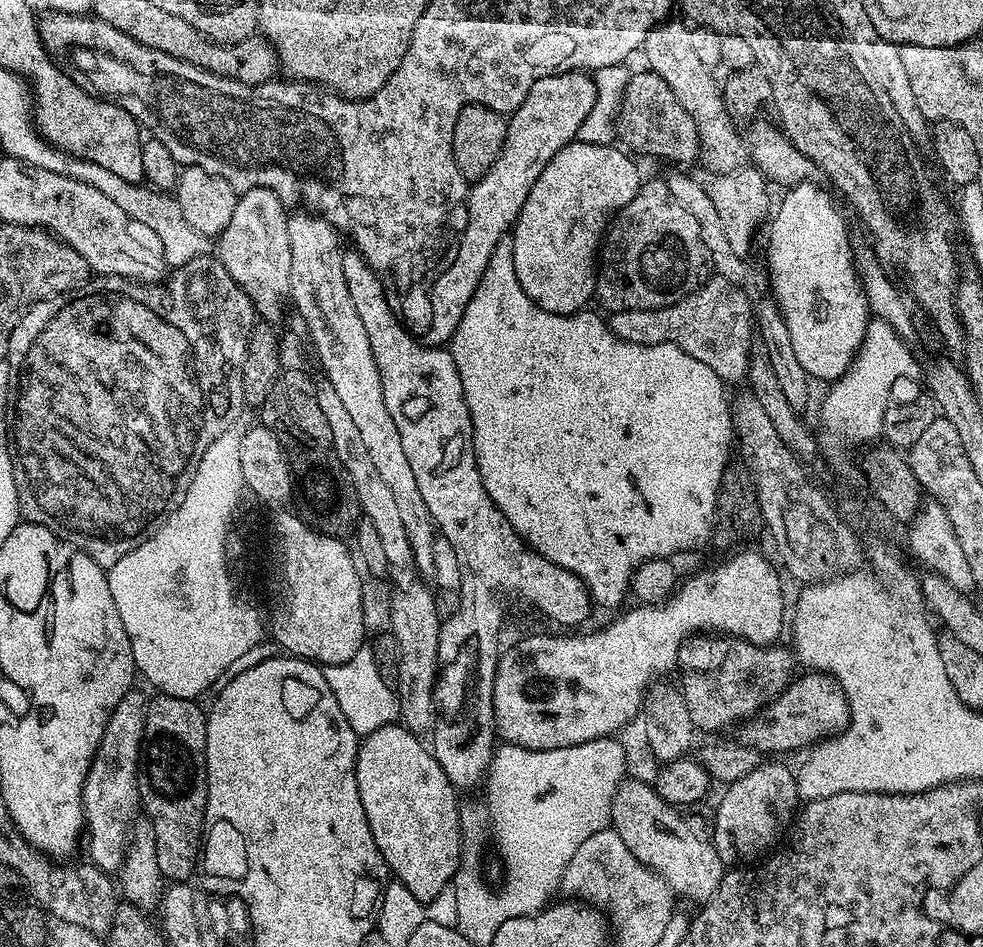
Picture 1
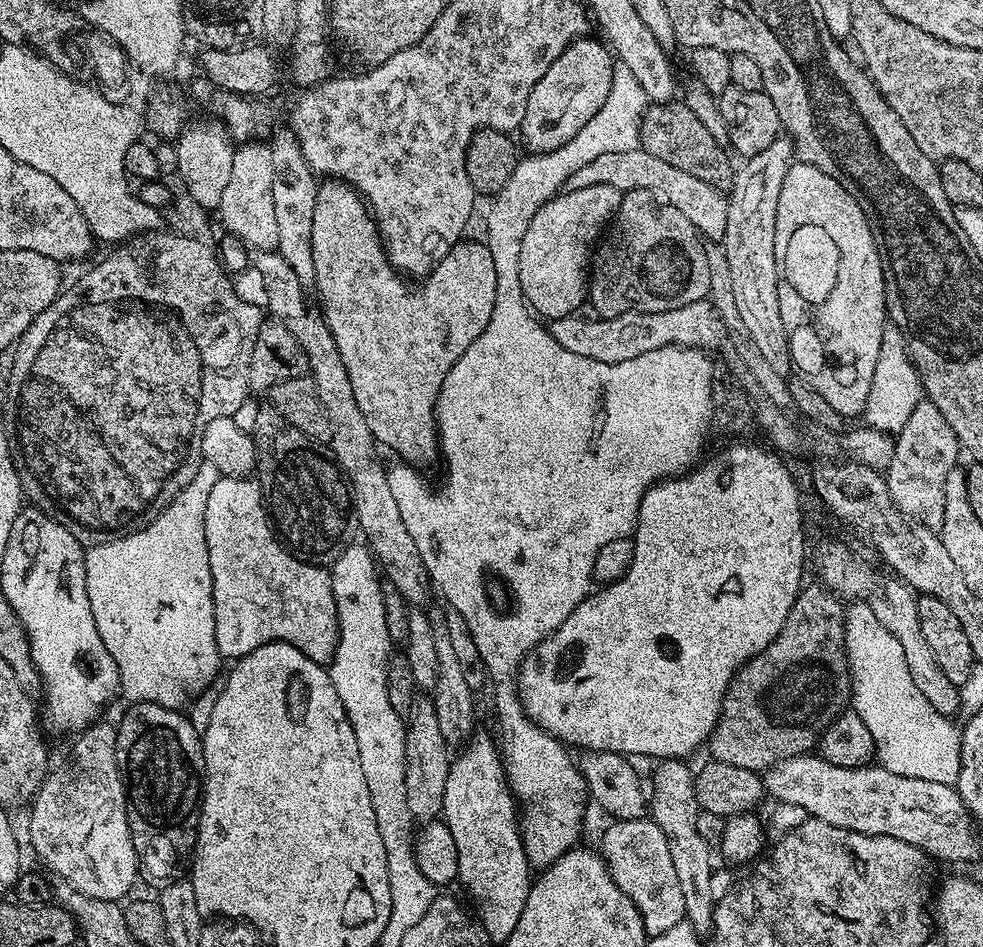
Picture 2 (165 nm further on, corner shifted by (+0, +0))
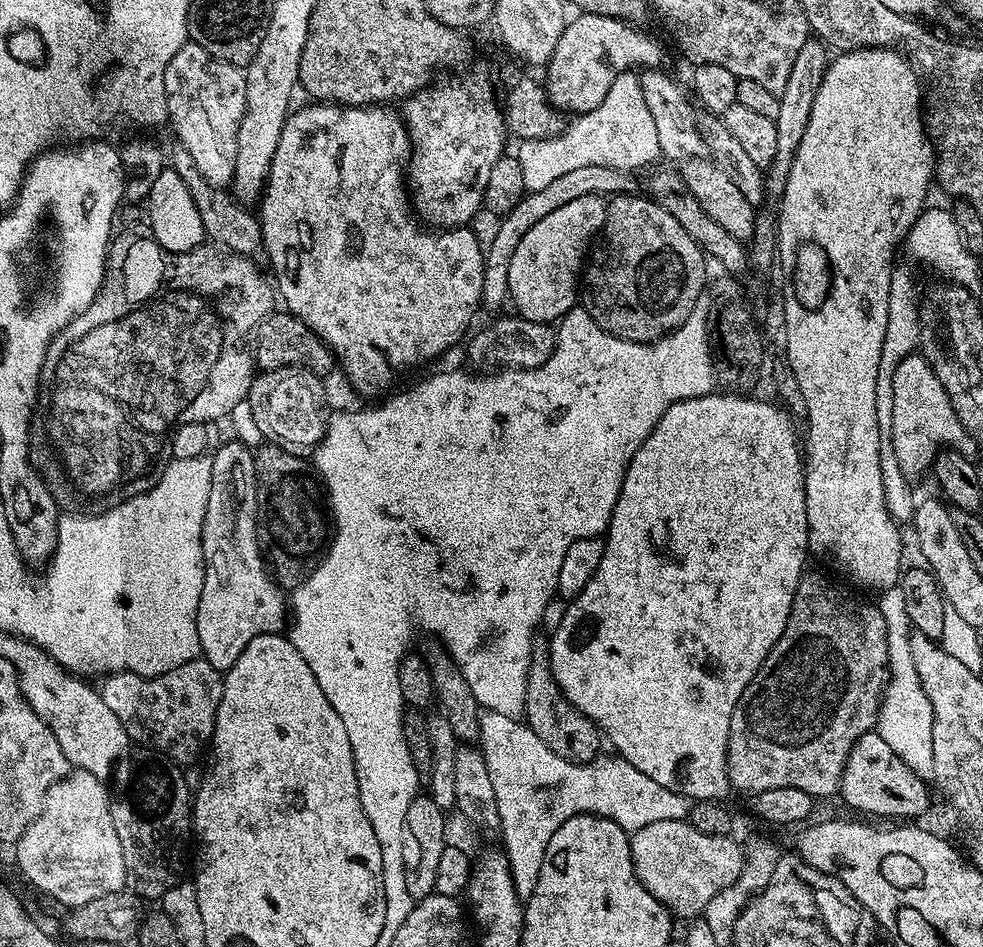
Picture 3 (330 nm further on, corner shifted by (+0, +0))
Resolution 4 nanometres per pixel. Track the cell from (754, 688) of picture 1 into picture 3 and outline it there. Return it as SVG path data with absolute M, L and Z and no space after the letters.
M812 570L805 571L804 575L800 577L796 593L794 594L794 602L790 610L790 618L786 618L786 630L780 636L779 642L772 647L770 654L762 662L762 666L758 670L758 674L754 674L754 678L750 682L750 686L746 686L746 690L742 690L742 698L738 698L738 706L734 706L734 714L730 718L730 734L728 735L728 783L733 789L736 788L740 792L752 792L751 794L758 794L762 790L782 790L782 786L794 786L794 790L806 790L806 794L810 794L813 798L820 798L820 796L835 797L840 790L840 779L844 773L846 766L846 758L850 754L850 750L854 746L854 742L858 742L858 738L862 738L862 734L873 731L876 726L876 720L880 716L880 702L884 695L885 688L888 687L888 621L887 615L883 616L878 609L872 604L867 604L864 600L855 600L852 596L843 596L830 581L824 576L819 576L818 573Z

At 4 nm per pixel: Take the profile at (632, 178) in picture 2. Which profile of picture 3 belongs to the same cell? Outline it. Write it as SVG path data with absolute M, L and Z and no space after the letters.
M582 166L578 170L570 170L567 174L561 174L554 178L550 186L545 186L543 190L534 190L524 195L522 202L514 206L499 221L496 233L492 236L492 241L487 241L484 254L484 273L482 274L482 304L487 308L500 308L509 299L508 279L510 278L510 258L514 258L514 250L518 242L522 242L522 234L534 226L534 222L542 222L546 214L554 214L554 210L559 210L561 206L567 206L570 202L575 202L583 196L611 197L613 194L628 194L633 191L632 172L623 172L620 168L610 166Z

